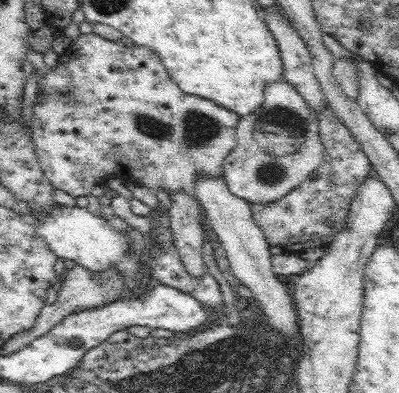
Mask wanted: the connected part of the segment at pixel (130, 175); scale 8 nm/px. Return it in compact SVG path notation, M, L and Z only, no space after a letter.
M95 33L81 34L71 48L59 55L59 64L56 69L45 68L45 74L43 74L43 78L38 79L38 83L38 92L32 106L33 115L28 126L35 145L35 153L37 153L44 175L51 181L54 188L64 190L73 197L91 195L92 190L97 185L108 184L109 178L115 176L131 180L139 183L139 185L145 185L155 193L159 189L167 192L181 190L191 193L199 177L218 177L223 175L224 160L233 152L237 144L236 128L240 116L221 105L217 105L215 101L196 94L187 94L184 90L181 90L179 85L173 82L173 78L167 72L160 56L138 44L127 46L121 41L113 42L99 37Z

